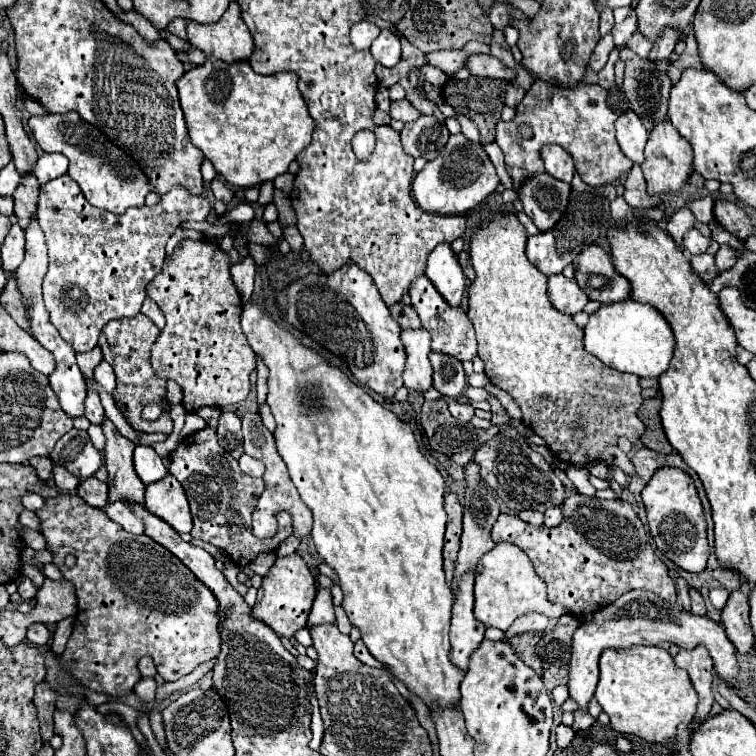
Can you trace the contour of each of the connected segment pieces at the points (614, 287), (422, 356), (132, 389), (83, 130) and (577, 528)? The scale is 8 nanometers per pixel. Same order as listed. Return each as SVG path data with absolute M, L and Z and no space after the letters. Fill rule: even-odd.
M601 246L583 248L581 254L573 260L575 280L589 300L601 304L621 302L631 296L629 280L615 272L611 256Z
M401 330L401 342L405 346L407 362L403 370L403 382L409 390L425 392L431 388L431 364L429 364L429 352L431 352L431 336L427 330Z
M137 314L133 318L119 318L119 320L107 322L99 336L97 346L101 346L103 358L115 370L117 388L115 388L113 400L115 400L115 406L123 412L123 416L131 424L131 428L137 432L145 432L145 434L153 434L153 432L171 434L173 420L169 416L169 404L165 400L165 380L161 380L153 372L151 362L149 362L149 352L157 336L159 336L159 328L145 314ZM151 402L161 404L161 408L165 408L165 414L161 414L155 422L147 422L141 418L141 410L145 408L145 404L151 404Z
M77 112L33 116L29 120L29 126L43 152L59 152L67 156L67 174L79 184L83 196L91 206L121 214L133 206L143 206L145 196L149 192L155 192L153 184L149 186L149 178L145 176L145 172L141 172L141 166L131 156L121 152L121 148L117 148L111 140L107 140L101 130L81 120Z
M573 494L563 506L563 522L557 528L531 526L519 516L501 514L493 524L493 542L517 544L533 562L535 572L547 582L547 600L565 606L573 616L597 612L629 590L649 590L667 602L675 602L675 584L667 566L655 556L645 528L625 500L599 500Z

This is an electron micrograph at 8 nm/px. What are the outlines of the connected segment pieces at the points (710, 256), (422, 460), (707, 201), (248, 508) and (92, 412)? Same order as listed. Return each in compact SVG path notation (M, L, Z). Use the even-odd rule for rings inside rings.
M712 240L711 246L709 246L705 254L690 257L690 263L691 266L693 266L693 270L695 270L695 272L705 280L705 282L711 282L711 280L719 274L717 266L715 266L715 254L717 254L719 248L720 245L716 241Z
M245 304L243 306L243 314L241 314L241 326L243 326L243 334L247 336L251 348L255 350L255 354L259 354L265 360L265 366L269 368L269 394L267 394L267 406L271 408L271 414L275 416L277 422L277 430L275 430L275 444L277 444L277 452L283 458L283 462L287 464L289 476L301 496L301 500L309 506L309 510L313 512L313 530L311 530L311 538L317 546L317 552L321 554L321 558L327 562L327 566L331 566L337 572L339 578L339 586L343 590L343 602L341 608L345 610L345 614L349 616L351 624L359 628L361 632L361 640L365 642L367 650L371 652L371 656L385 664L387 668L391 668L391 674L395 678L399 678L415 696L419 696L423 700L423 704L433 710L433 704L437 708L453 708L459 704L461 694L459 694L459 684L465 676L465 672L461 672L461 668L457 668L451 660L449 660L449 620L451 620L451 604L453 604L453 594L449 584L445 582L445 572L443 569L443 556L441 550L444 546L445 520L447 514L444 509L445 481L441 478L441 474L437 472L437 468L419 452L417 442L413 438L413 430L399 420L391 410L383 408L379 402L375 402L361 386L355 386L339 368L327 364L321 356L317 356L313 350L301 346L287 330L279 328L279 324L275 324L275 320L271 316L267 316L263 312L261 306L255 304ZM311 390L315 392L319 398L317 400L305 400L305 392Z
M705 196L701 200L689 200L687 202L687 208L693 212L693 216L699 220L699 222L705 222L709 224L713 220L713 196Z
M205 406L205 408L199 408L199 412L201 412L201 418L207 420L207 428L199 430L193 438L191 436L183 438L183 442L175 448L175 452L171 452L167 470L171 476L175 476L181 482L185 496L189 500L191 516L193 516L191 536L225 550L225 554L235 564L247 566L257 554L275 550L293 532L291 516L287 512L279 512L279 532L273 538L259 540L251 534L251 512L261 492L265 490L263 478L255 480L243 474L243 470L239 468L239 462L227 452L223 452L223 448L219 446L215 436L215 426L221 414L219 408Z
M89 390L87 394L87 400L85 400L85 418L91 422L91 424L103 424L105 416L103 416L103 406L99 402L99 398L95 396L93 390Z

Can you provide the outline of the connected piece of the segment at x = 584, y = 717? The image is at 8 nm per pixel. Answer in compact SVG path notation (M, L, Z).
M576 710L573 714L574 722L572 728L575 732L589 729L596 721L589 713L583 713L580 710Z

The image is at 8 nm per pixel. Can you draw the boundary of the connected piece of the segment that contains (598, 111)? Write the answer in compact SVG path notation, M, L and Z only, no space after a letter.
M535 80L531 90L525 94L525 98L521 100L521 104L517 106L517 114L511 122L499 122L497 124L497 144L501 146L501 150L505 152L505 166L507 172L513 180L513 190L519 192L519 188L533 176L539 176L545 172L543 162L539 158L539 150L545 144L559 144L561 148L565 148L571 158L575 160L575 168L579 172L579 176L585 180L585 184L589 186L605 186L611 184L613 180L617 180L619 174L629 172L633 162L621 152L617 140L615 140L615 120L617 114L607 106L607 92L599 86L599 84L587 84L581 82L575 88L559 88L559 86L551 86L549 82L543 80Z

